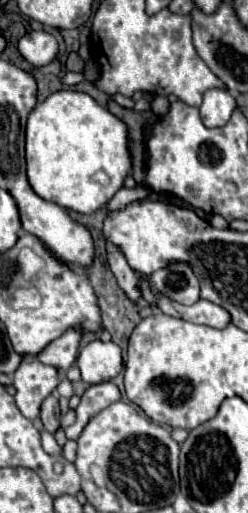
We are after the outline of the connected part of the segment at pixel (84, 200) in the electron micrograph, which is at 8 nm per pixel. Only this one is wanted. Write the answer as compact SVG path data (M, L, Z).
M58 91L46 97L32 109L26 125L26 165L32 189L48 201L76 213L94 213L104 207L122 187L124 179L132 175L132 155L128 147L128 127L122 119L98 105L88 93Z

